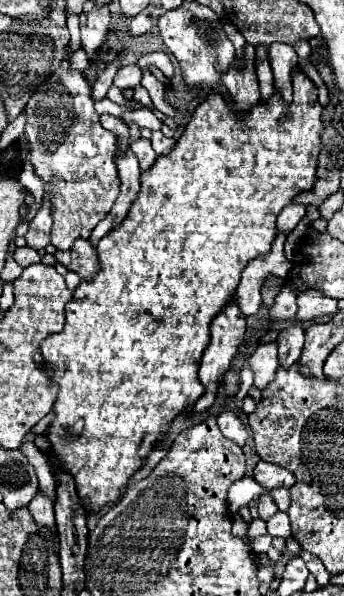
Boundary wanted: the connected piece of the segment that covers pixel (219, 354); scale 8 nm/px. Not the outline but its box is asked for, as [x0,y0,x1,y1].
[190,302,246,414]

